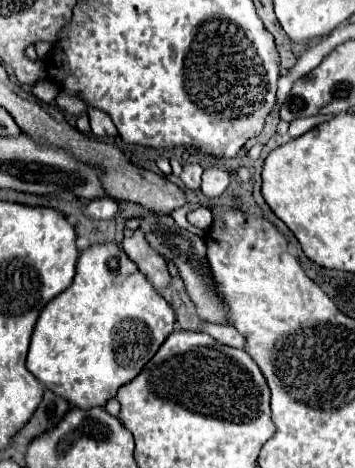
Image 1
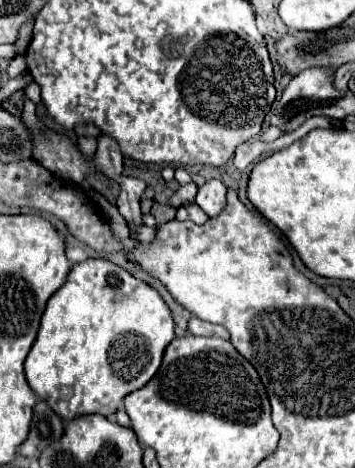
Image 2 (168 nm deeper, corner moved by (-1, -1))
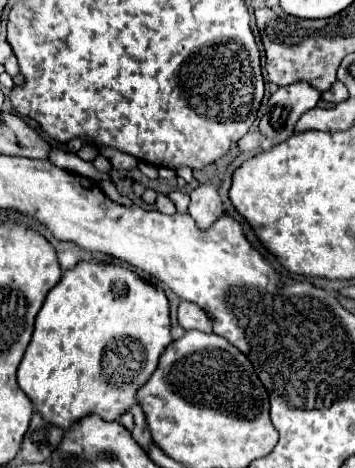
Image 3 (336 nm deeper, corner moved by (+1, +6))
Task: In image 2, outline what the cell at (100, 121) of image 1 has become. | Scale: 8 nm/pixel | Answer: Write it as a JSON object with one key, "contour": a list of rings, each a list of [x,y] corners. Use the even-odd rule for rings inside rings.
{"contour":[[[105,135],[99,137],[99,145],[97,145],[97,153],[93,157],[93,165],[97,171],[107,175],[109,179],[115,179],[117,175],[121,175],[123,155],[121,155],[121,151],[113,139],[109,139]]]}

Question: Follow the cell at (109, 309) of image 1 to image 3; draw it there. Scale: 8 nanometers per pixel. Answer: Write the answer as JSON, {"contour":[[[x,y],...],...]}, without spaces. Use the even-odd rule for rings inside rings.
{"contour":[[[89,260],[89,262],[79,262],[75,268],[71,270],[65,270],[61,280],[57,282],[57,286],[47,294],[45,298],[45,304],[43,308],[39,310],[37,314],[37,320],[35,320],[35,332],[33,332],[33,338],[31,338],[31,344],[19,364],[19,372],[17,372],[17,382],[21,386],[21,390],[31,398],[31,402],[35,404],[35,408],[41,412],[41,416],[45,416],[45,420],[49,420],[51,424],[67,430],[73,422],[81,420],[83,416],[87,414],[99,414],[103,420],[111,422],[111,420],[117,420],[133,402],[135,402],[135,392],[149,380],[149,376],[153,374],[153,370],[157,368],[157,360],[161,356],[161,352],[165,350],[165,346],[173,340],[171,338],[171,322],[169,322],[169,302],[167,302],[167,296],[165,292],[143,280],[141,276],[137,276],[135,272],[119,266],[119,264],[111,264],[111,262],[99,262],[99,260]]]}

